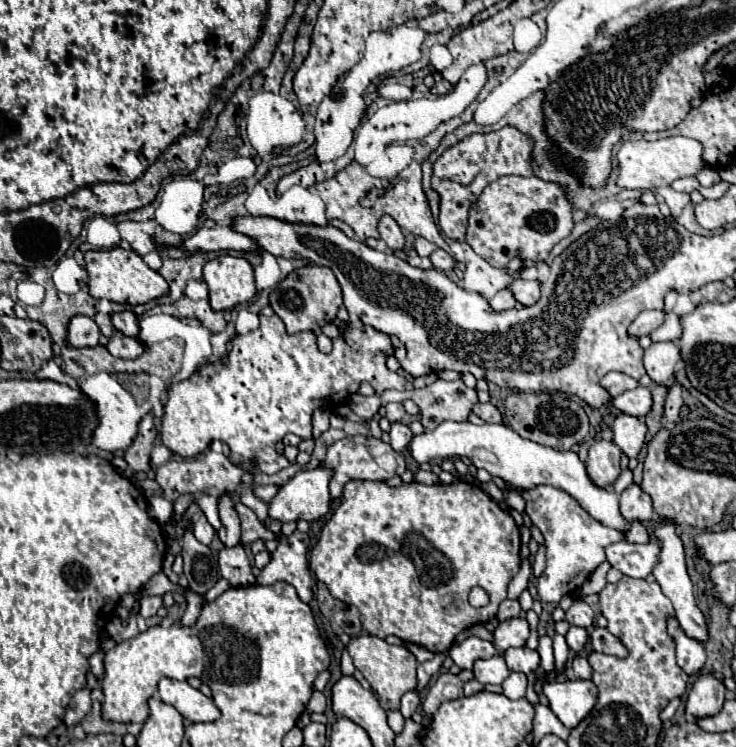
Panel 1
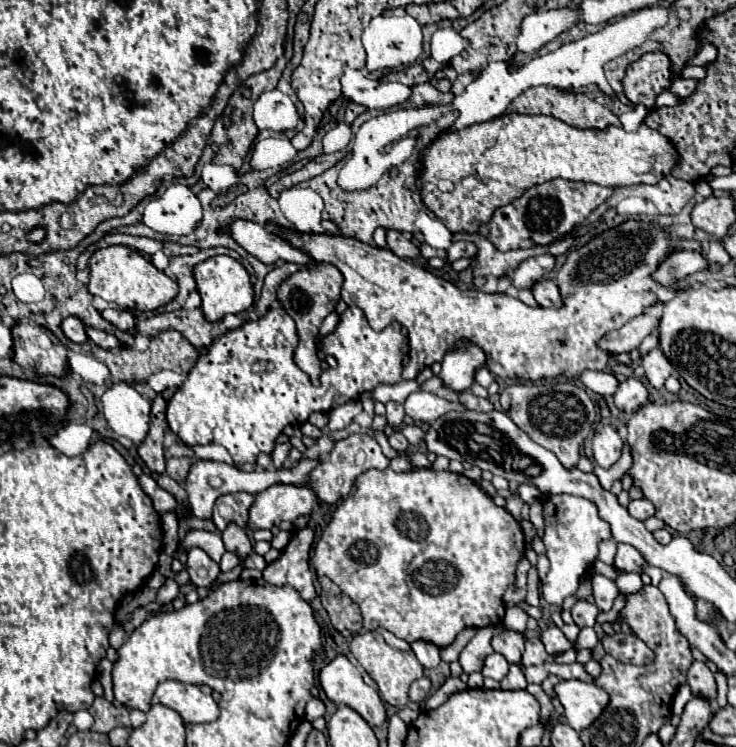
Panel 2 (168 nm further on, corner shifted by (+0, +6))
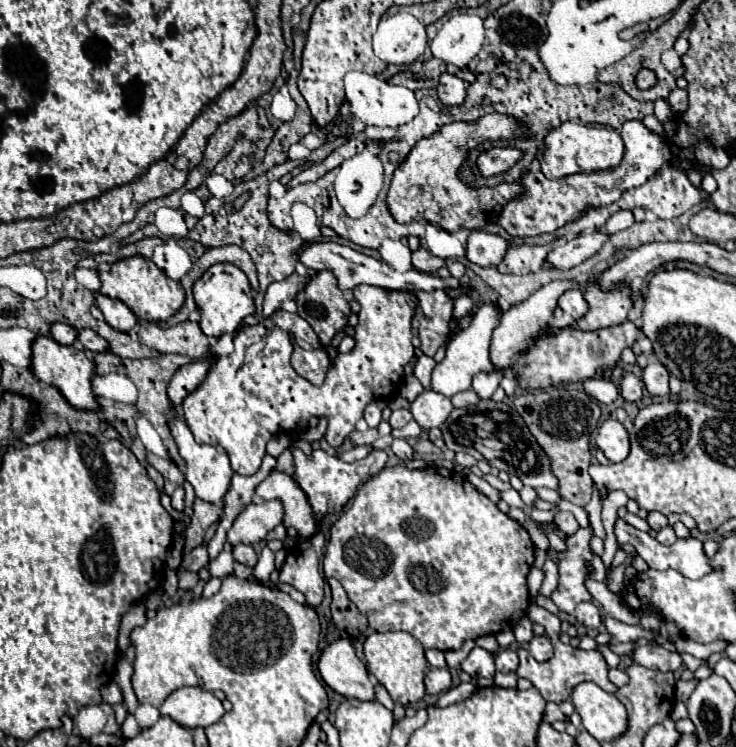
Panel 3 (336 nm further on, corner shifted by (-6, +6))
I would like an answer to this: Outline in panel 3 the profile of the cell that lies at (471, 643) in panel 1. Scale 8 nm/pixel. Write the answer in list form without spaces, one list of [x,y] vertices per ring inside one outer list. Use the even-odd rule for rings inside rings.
[[[478,646],[468,654],[468,658],[460,664],[460,668],[470,676],[480,676],[480,678],[492,678],[496,672],[494,656]]]

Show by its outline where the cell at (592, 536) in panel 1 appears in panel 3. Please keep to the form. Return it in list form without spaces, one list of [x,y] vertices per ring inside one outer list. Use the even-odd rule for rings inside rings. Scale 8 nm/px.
[[[580,528],[574,536],[566,540],[568,550],[558,554],[560,556],[560,562],[558,562],[560,584],[552,592],[552,602],[558,606],[560,612],[572,614],[576,604],[592,600],[592,596],[584,588],[584,580],[588,576],[586,562],[592,560],[590,536],[592,536],[592,528]]]

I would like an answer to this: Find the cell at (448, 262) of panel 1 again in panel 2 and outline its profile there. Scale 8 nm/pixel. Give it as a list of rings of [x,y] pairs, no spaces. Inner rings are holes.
[[[454,242],[448,250],[446,250],[446,260],[454,262],[458,258],[474,258],[474,244],[472,242]]]

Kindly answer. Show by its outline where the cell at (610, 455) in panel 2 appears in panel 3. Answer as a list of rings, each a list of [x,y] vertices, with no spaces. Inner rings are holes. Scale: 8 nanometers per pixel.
[[[616,418],[604,420],[598,430],[596,446],[606,454],[606,458],[610,462],[622,462],[630,450],[630,440],[628,440],[626,428]]]

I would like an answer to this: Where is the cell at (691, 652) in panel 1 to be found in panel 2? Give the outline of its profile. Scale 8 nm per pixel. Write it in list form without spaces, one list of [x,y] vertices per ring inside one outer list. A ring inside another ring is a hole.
[[[700,660],[692,662],[692,666],[688,670],[688,684],[690,684],[694,694],[706,696],[708,700],[714,702],[714,698],[716,698],[716,682],[714,682],[714,674],[706,666],[706,662],[700,662]]]

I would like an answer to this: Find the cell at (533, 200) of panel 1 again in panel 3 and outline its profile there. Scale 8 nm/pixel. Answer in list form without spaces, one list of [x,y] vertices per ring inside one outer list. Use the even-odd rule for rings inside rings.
[[[630,120],[628,124],[624,124],[620,136],[624,140],[624,158],[612,170],[576,172],[572,176],[564,176],[558,180],[548,180],[542,172],[530,170],[524,176],[526,192],[522,192],[518,198],[506,204],[506,214],[502,210],[498,224],[510,236],[522,236],[522,238],[554,232],[568,220],[576,220],[576,216],[582,216],[586,206],[608,206],[616,202],[624,190],[644,184],[644,180],[656,174],[664,164],[672,162],[672,152],[668,142],[658,134],[654,134],[652,130],[648,130],[640,120]]]

